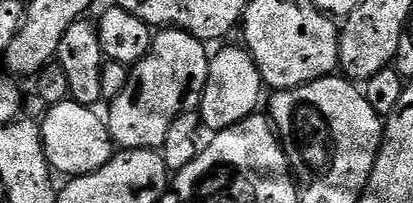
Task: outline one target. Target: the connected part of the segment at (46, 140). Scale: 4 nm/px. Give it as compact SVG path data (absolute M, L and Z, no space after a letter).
M67 100L47 109L40 119L42 128L42 147L46 153L46 162L55 175L66 174L67 179L88 176L114 157L116 147L110 139L110 130L106 119L97 109L85 106L73 100Z

